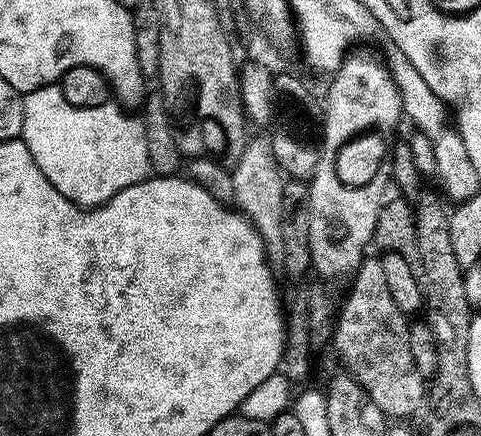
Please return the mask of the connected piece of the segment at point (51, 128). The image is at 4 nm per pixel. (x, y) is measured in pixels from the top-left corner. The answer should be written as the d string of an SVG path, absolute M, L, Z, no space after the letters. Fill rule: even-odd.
M59 85L38 87L36 91L26 92L22 98L24 105L22 138L34 144L40 152L43 150L51 158L52 165L60 167L64 177L72 179L79 186L79 191L85 198L95 199L91 201L106 201L121 189L129 189L129 185L137 185L152 174L143 123L123 115L127 113L118 102L108 101L96 107L69 107L63 96L63 88Z

